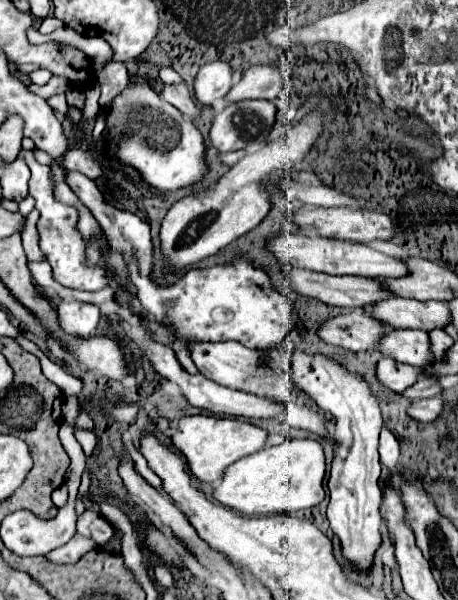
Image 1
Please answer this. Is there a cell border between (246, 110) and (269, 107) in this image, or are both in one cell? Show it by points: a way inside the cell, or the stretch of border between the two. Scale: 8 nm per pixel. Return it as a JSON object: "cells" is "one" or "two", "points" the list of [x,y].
{"cells":"one","points":[[257,106]]}

